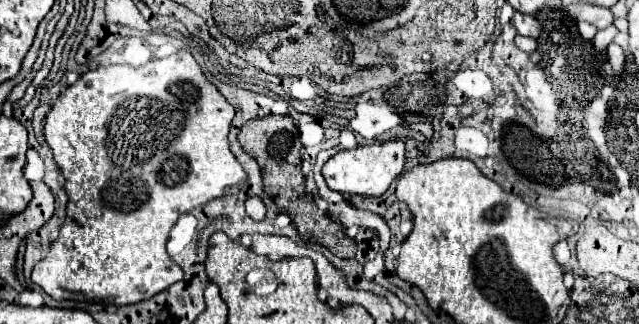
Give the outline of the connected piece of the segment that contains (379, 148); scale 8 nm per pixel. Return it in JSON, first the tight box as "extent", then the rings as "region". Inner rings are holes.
{"extent":[323,141,405,197],"region":[[[387,141],[387,143],[355,147],[355,149],[333,155],[323,165],[323,177],[329,185],[329,189],[333,189],[333,191],[379,197],[389,189],[393,179],[397,179],[401,175],[403,165],[405,165],[405,143],[403,141]]]}

